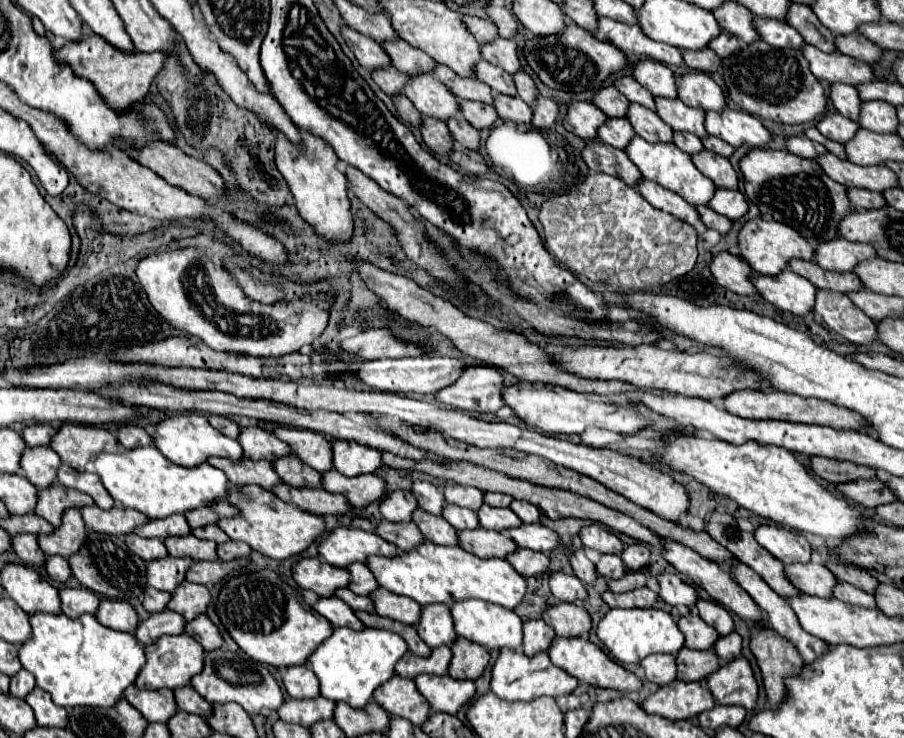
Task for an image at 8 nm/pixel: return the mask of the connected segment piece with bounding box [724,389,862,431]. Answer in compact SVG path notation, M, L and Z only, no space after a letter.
M736 391L730 393L724 399L724 407L738 417L754 417L754 421L768 421L768 419L778 419L778 421L794 421L794 423L812 423L812 425L826 425L826 427L836 427L836 429L854 429L862 431L862 417L856 413L850 413L850 409L838 409L838 405L830 405L830 401L818 401L818 399L808 399L808 397L794 397L790 393L782 391Z

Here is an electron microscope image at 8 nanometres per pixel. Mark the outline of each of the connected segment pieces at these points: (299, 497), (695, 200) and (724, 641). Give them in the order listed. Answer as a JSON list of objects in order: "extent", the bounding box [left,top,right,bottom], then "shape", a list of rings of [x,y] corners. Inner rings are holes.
[{"extent":[272,483,348,515],"shape":[[[278,483],[272,489],[282,501],[298,505],[304,511],[314,515],[342,515],[348,511],[348,501],[342,495],[334,495],[326,489],[294,489],[292,485]]]},{"extent":[624,135,716,205],"shape":[[[638,135],[632,137],[632,141],[624,147],[626,155],[630,157],[630,161],[640,169],[640,173],[650,179],[650,181],[656,181],[660,183],[662,187],[678,193],[682,199],[686,199],[690,205],[708,205],[708,201],[712,199],[714,195],[714,189],[716,185],[704,177],[696,167],[694,163],[690,161],[690,155],[682,153],[674,143],[650,143]]]},{"extent":[714,631,742,663],"shape":[[[732,631],[730,635],[718,637],[718,641],[714,643],[714,653],[718,655],[718,659],[722,663],[728,663],[728,661],[740,657],[740,649],[742,649],[742,639],[736,631]]]}]

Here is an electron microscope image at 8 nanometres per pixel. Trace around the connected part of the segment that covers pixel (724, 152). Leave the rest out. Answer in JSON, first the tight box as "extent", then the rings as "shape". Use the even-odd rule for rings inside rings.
{"extent":[702,137,734,157],"shape":[[[704,137],[702,145],[704,145],[704,149],[710,149],[722,157],[730,157],[734,153],[734,147],[730,147],[726,141],[722,141],[718,137]]]}

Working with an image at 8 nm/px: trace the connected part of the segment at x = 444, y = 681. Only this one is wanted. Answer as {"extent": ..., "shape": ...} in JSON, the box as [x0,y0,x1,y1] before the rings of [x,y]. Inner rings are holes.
{"extent":[414,675,474,715],"shape":[[[418,675],[414,679],[418,691],[426,697],[426,701],[430,703],[432,711],[440,711],[440,713],[450,713],[454,715],[464,703],[468,703],[474,693],[474,681],[458,681],[452,679],[450,675]]]}

